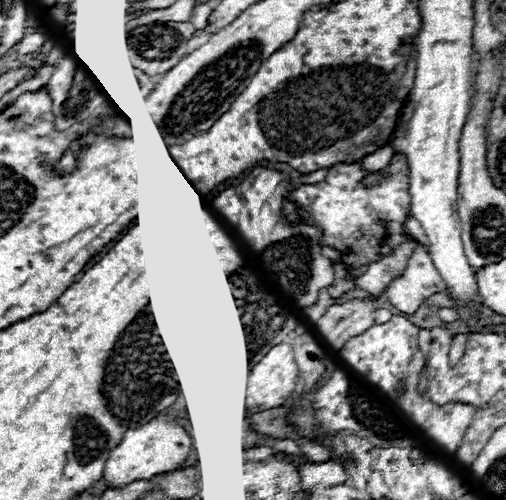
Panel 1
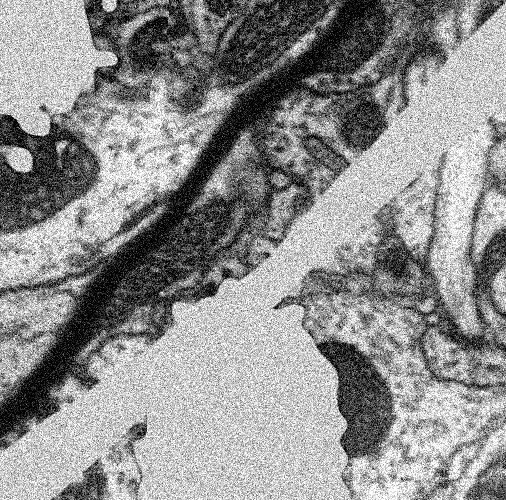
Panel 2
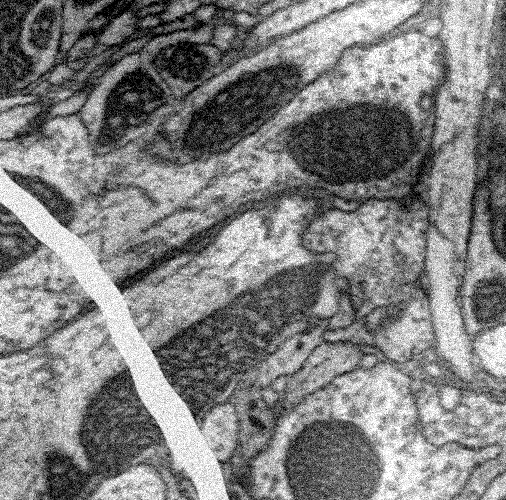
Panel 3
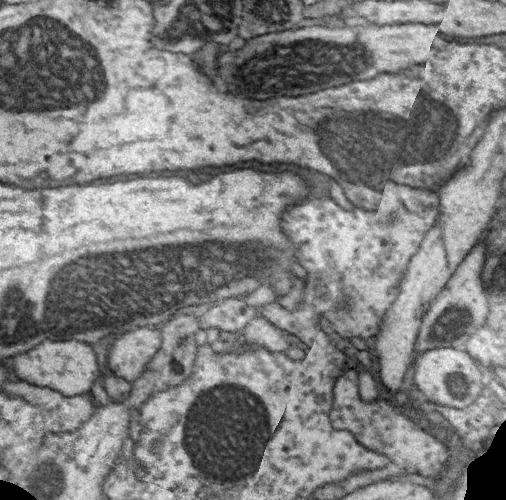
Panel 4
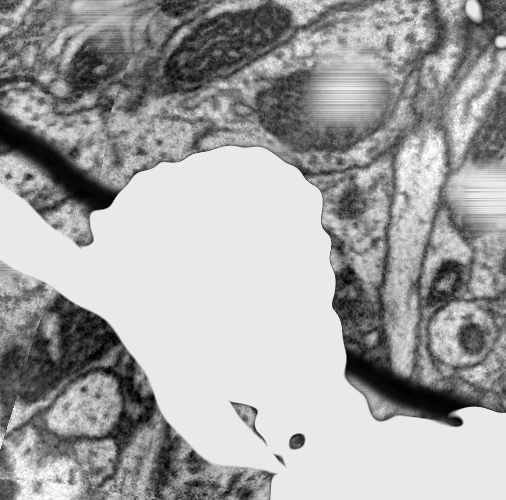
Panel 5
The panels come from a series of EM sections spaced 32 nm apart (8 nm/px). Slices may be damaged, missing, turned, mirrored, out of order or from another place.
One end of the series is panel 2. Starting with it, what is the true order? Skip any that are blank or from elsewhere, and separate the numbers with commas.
2, 5, 4, 3, 1

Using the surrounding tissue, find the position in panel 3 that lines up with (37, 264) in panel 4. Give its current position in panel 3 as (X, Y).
(62, 415)

